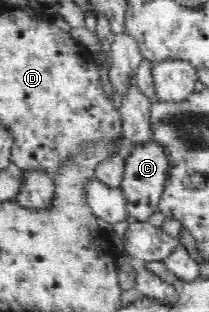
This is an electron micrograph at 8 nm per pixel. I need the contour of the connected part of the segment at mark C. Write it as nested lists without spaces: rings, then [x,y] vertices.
[[[151,140],[142,147],[134,147],[125,162],[125,173],[120,188],[127,199],[127,211],[131,219],[147,222],[147,219],[157,212],[158,205],[166,188],[170,160],[166,149],[156,141]]]

